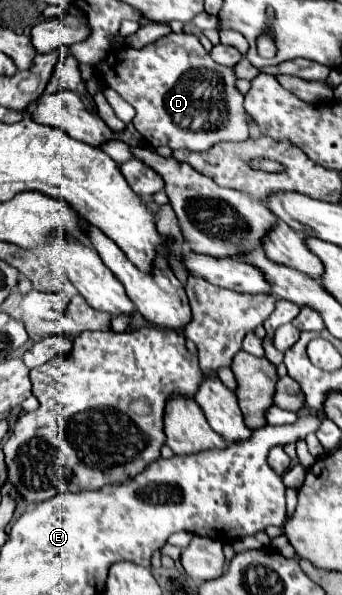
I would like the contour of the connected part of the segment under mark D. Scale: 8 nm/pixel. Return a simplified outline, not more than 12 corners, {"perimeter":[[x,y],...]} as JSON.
{"perimeter":[[196,35],[94,65],[152,147],[246,141],[244,95]]}

